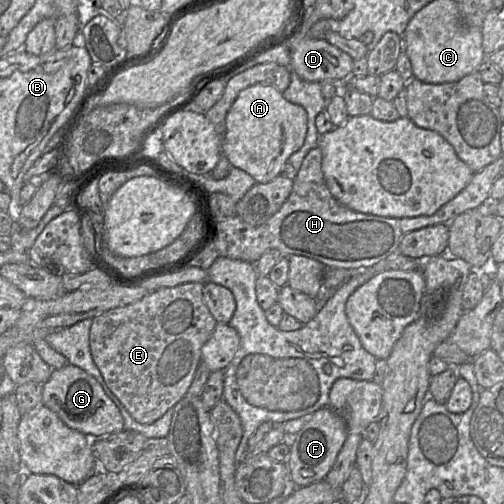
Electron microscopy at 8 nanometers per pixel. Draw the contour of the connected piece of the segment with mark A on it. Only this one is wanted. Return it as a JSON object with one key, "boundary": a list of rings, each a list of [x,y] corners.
{"boundary":[[[256,83],[240,91],[226,115],[226,131],[222,138],[222,153],[232,166],[250,174],[256,183],[268,183],[281,174],[288,158],[304,144],[308,115],[298,104],[287,101],[273,85]]]}

